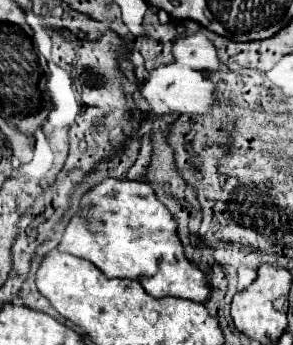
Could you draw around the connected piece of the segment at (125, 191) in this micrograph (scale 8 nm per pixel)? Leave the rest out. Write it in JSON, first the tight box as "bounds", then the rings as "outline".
{"bounds":[57,179,211,303],"outline":[[[105,179],[91,189],[81,199],[81,211],[69,221],[57,249],[91,261],[107,277],[137,279],[157,299],[185,297],[195,303],[209,299],[211,287],[205,273],[185,257],[177,223],[149,183]]]}

